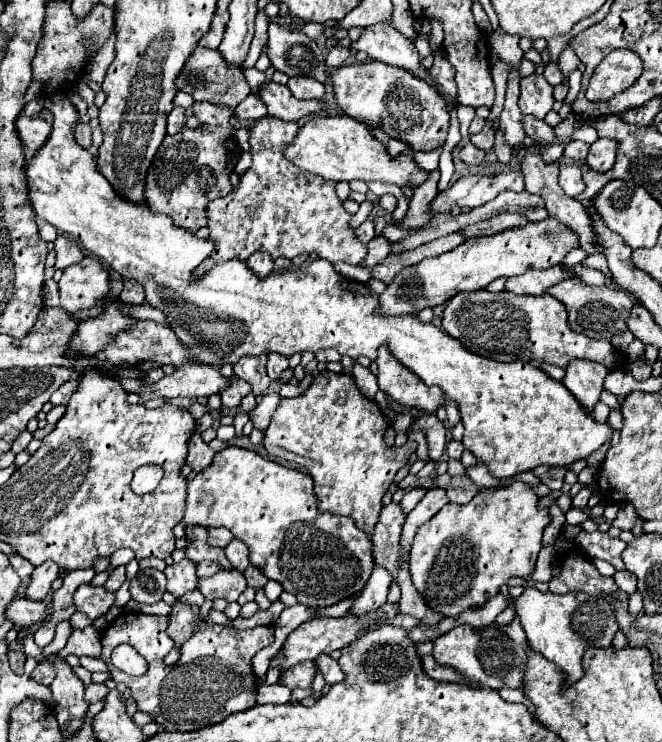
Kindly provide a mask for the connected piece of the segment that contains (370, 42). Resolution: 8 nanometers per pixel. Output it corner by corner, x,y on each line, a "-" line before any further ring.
375,24
365,30
361,40
351,44
351,50
363,50
373,60
381,60
385,64
401,66
415,74
417,78
425,80
427,84
437,88
437,82
433,82
427,68
421,64
421,56
411,40
407,40
403,34
399,34
391,24

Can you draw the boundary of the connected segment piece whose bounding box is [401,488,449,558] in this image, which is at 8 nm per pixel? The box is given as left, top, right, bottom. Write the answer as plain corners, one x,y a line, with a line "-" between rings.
433,488
425,494
425,498
405,518
405,526
403,526
403,532
401,532
401,558
411,550
417,528
427,524
447,504
449,504
449,498
447,498
447,492
443,488

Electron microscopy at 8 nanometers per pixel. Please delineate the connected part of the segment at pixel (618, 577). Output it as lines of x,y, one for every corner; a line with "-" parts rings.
627,570
617,572
613,579
619,588
628,595
632,595
637,590
637,578
635,575
629,574

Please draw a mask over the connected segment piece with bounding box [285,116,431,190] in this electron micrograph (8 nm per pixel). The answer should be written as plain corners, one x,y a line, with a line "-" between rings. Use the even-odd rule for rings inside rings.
315,116
305,122
297,134
297,138
285,148
285,156
299,168
317,174
325,180
333,182
383,182
383,184
397,184
399,188
415,190
429,178
431,172
421,170
411,154
389,156
387,148
371,134
369,126
357,122
349,116

